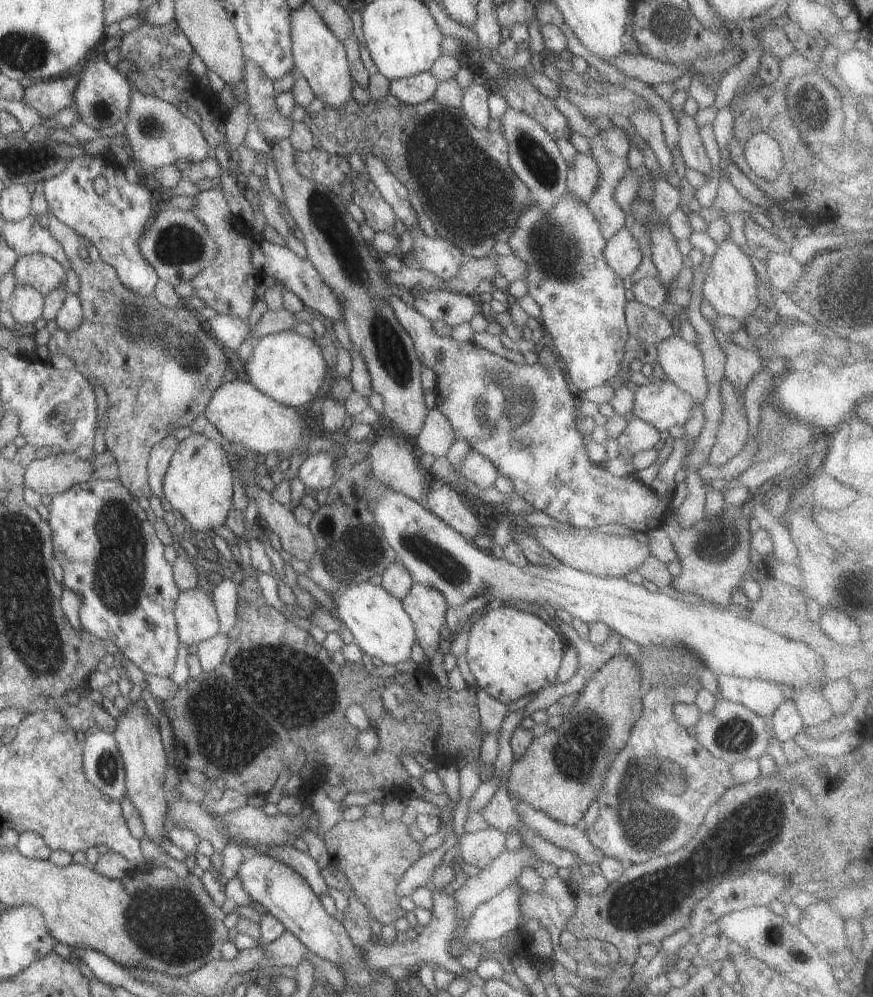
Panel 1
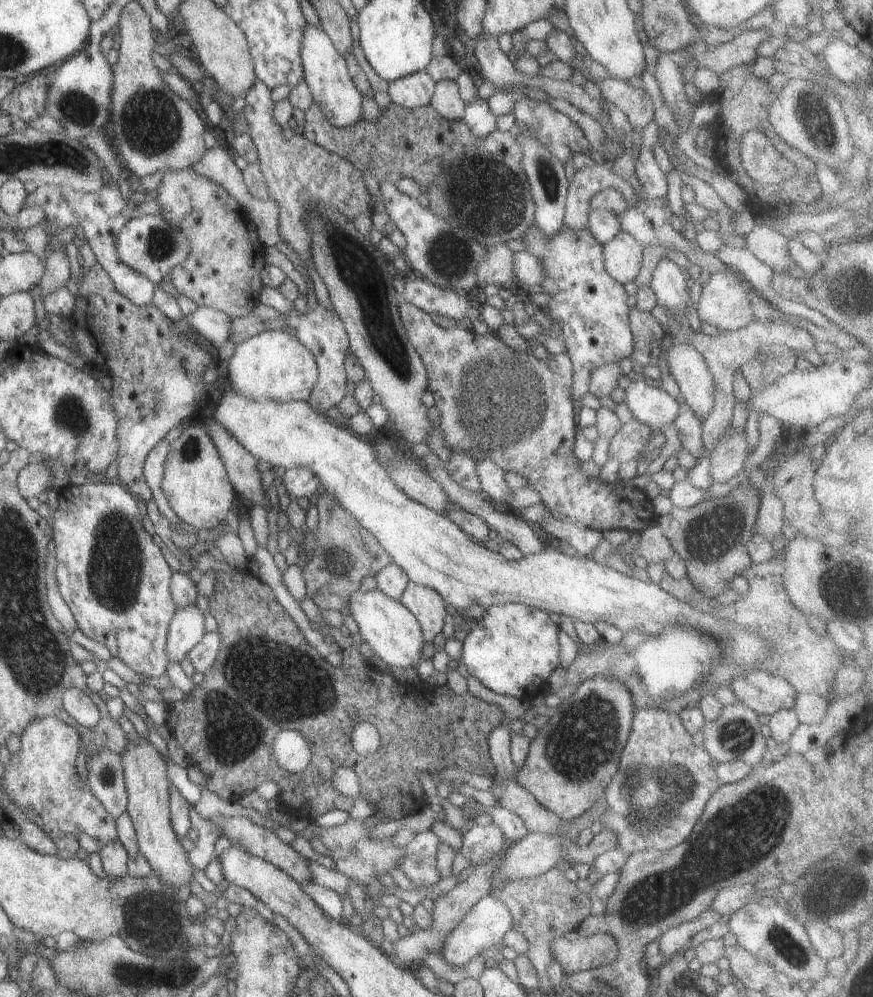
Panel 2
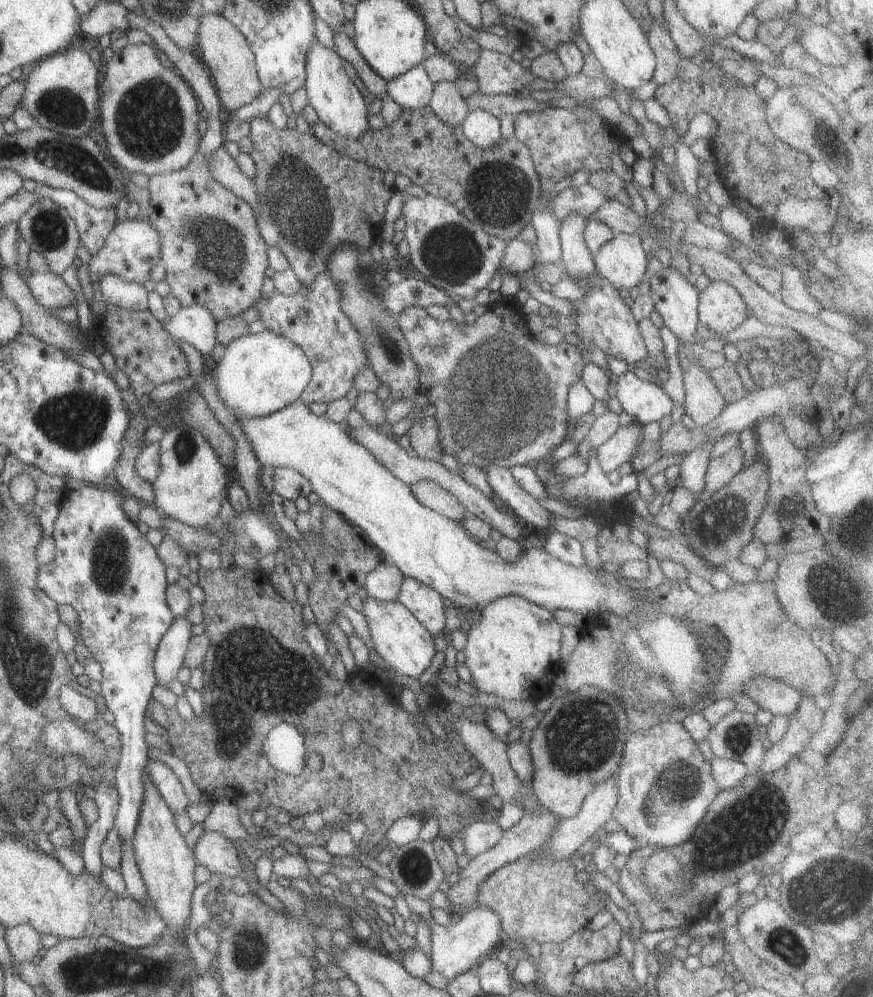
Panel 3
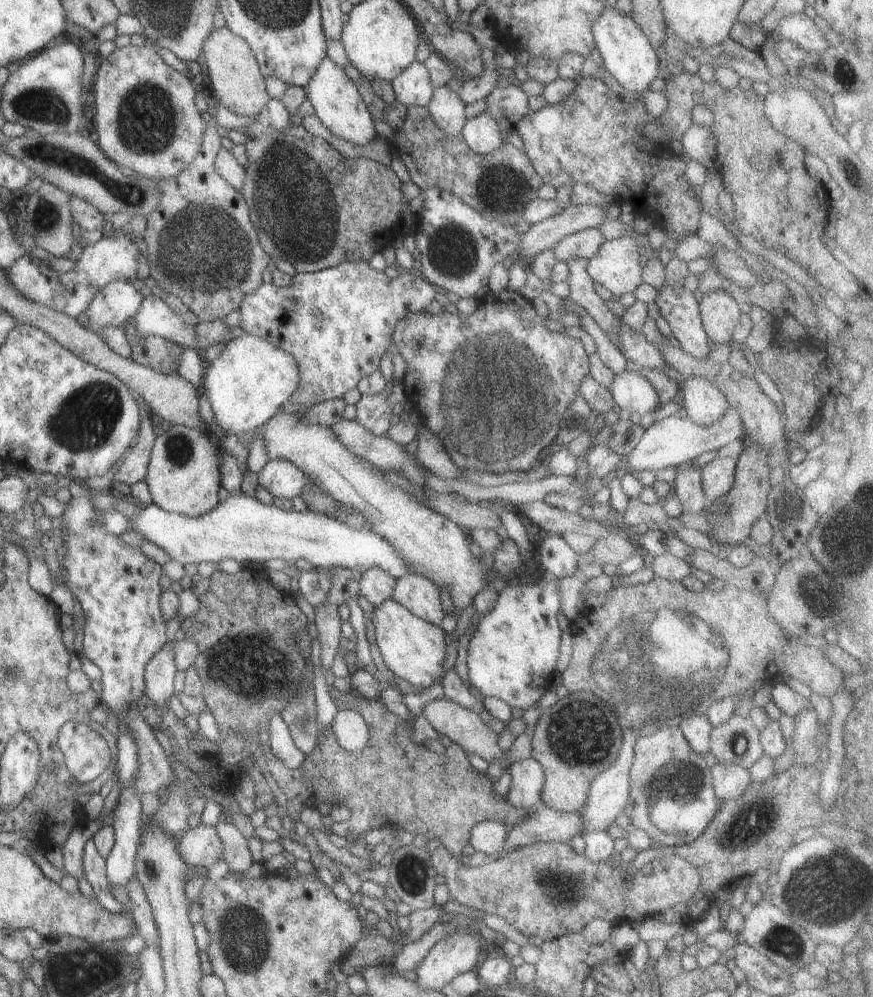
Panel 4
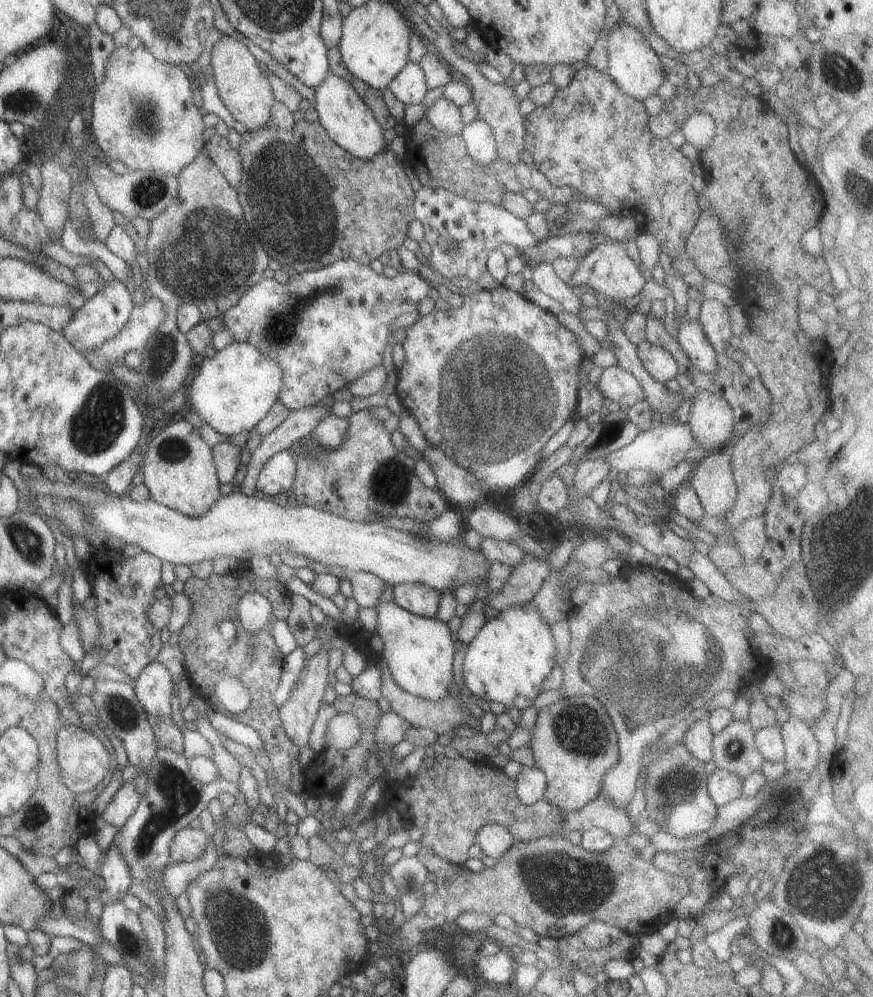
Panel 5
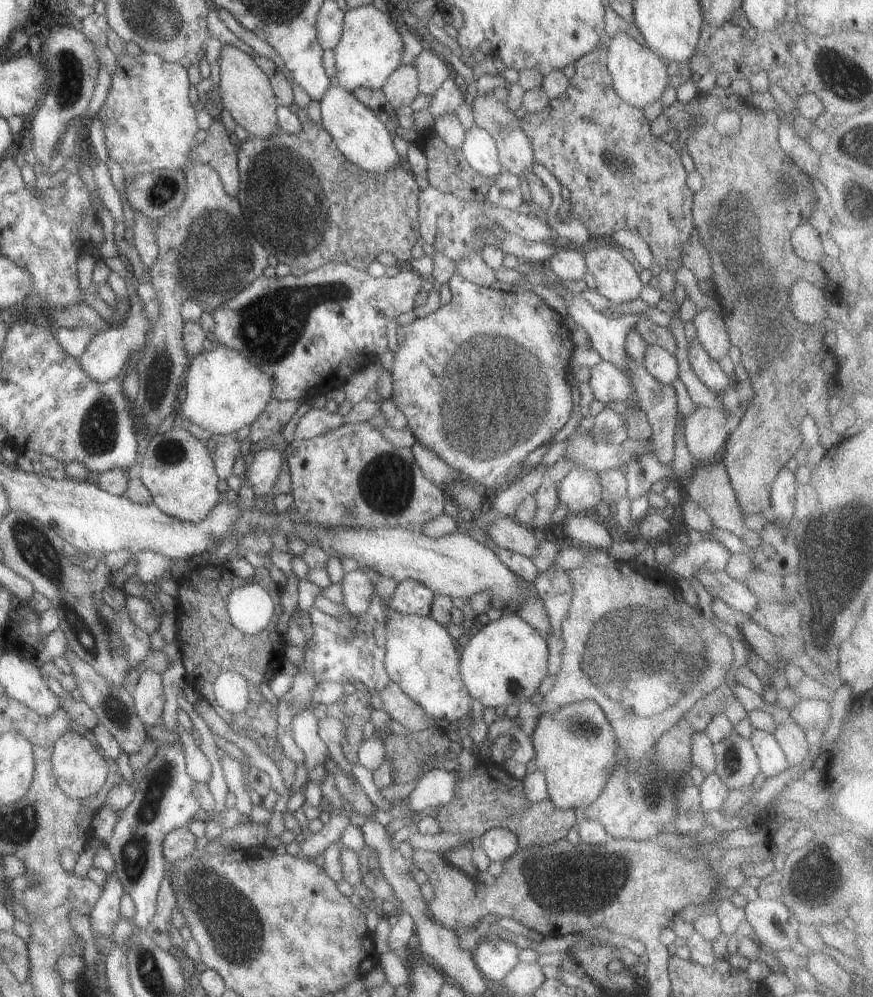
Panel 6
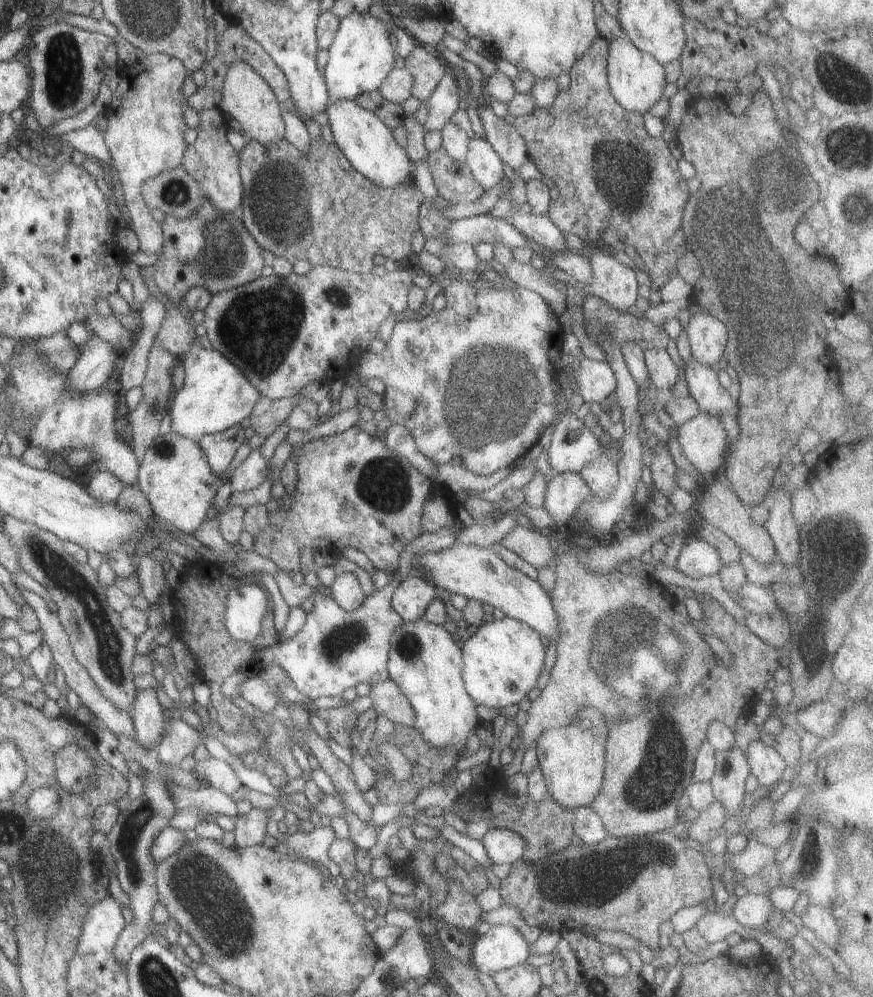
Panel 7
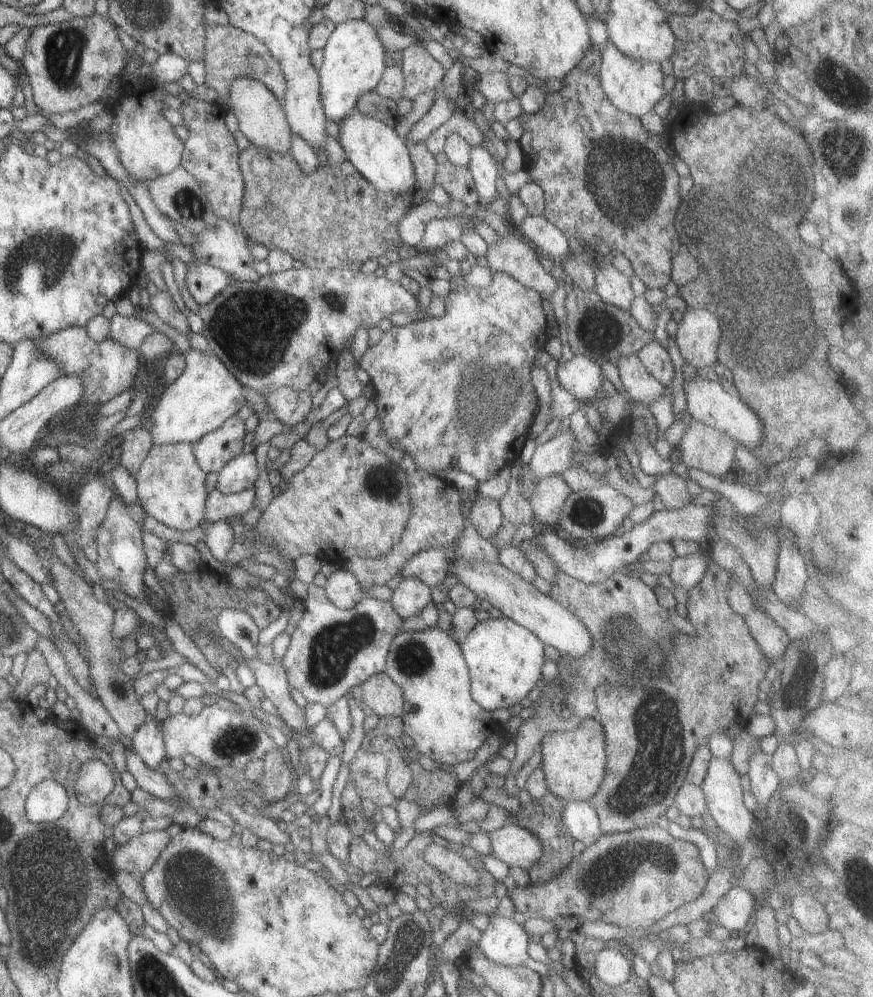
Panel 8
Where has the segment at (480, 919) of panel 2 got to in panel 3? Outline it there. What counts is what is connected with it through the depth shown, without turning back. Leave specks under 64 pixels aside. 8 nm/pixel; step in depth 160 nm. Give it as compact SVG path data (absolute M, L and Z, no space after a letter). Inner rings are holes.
M479 905L468 908L467 911L459 914L457 922L438 925L435 921L424 920L422 917L419 922L426 923L424 927L430 932L428 957L431 968L447 979L452 979L459 973L471 968L471 966L475 966L481 955L492 953L493 949L496 949L498 943L504 938L500 916L497 916L487 907L480 907Z

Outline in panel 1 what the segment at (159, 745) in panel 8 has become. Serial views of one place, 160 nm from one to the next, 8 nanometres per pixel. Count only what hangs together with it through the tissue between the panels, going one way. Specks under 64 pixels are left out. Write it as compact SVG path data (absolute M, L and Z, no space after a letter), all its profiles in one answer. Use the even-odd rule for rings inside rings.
M199 585L178 593L173 616L180 644L197 644L218 632L218 618L210 592Z

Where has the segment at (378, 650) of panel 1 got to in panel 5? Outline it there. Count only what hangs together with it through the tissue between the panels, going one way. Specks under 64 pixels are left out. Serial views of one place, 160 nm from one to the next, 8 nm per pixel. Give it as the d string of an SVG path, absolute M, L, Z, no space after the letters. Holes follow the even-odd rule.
M392 600L378 602L374 632L381 638L382 649L378 656L390 672L393 682L409 694L429 700L449 695L453 686L452 661L457 644L451 642L450 630L435 617L420 617L402 608Z

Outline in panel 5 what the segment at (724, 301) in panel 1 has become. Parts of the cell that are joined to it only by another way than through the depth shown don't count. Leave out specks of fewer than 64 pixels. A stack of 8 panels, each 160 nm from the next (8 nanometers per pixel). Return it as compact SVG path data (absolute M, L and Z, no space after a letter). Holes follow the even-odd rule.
M702 299L697 322L701 326L705 339L715 353L729 350L728 340L732 334L730 332L727 308L721 302Z

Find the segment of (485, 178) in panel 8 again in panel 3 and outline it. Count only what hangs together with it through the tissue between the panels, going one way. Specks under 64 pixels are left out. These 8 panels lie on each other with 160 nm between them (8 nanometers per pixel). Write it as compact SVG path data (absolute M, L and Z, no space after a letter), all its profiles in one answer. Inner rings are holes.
M485 110L468 111L460 124L462 135L476 147L485 148L499 142L499 121Z

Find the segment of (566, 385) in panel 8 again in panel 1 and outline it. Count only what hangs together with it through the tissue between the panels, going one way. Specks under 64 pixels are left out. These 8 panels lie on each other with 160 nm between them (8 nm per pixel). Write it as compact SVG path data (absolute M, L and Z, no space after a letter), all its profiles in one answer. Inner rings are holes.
M666 379L639 385L633 393L633 417L648 422L659 432L689 420L694 400Z

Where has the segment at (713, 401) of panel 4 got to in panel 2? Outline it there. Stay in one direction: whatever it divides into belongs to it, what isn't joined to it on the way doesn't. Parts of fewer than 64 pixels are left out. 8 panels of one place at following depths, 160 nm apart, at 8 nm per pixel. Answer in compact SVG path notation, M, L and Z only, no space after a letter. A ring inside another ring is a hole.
M676 343L669 346L665 355L667 356L668 372L678 386L681 402L687 405L696 417L703 418L713 406L714 380L702 354L687 344Z

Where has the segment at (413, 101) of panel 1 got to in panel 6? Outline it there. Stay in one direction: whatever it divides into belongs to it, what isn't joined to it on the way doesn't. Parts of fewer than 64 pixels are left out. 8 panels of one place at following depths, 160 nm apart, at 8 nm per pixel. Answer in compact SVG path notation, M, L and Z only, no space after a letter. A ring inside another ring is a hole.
M413 66L395 68L383 82L380 92L393 108L408 106L418 95L417 74Z

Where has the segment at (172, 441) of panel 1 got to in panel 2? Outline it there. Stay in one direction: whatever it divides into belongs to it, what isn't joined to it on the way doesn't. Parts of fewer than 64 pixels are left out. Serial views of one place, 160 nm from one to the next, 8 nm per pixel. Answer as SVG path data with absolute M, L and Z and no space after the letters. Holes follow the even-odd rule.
M166 440L159 441L153 448L147 453L145 460L142 464L142 477L149 487L151 498L155 502L158 511L163 518L166 518L171 526L171 529L178 530L183 533L191 533L191 530L195 530L191 525L186 525L181 522L175 513L170 509L167 499L163 494L160 487L160 480L163 472L163 465L169 452L170 444Z

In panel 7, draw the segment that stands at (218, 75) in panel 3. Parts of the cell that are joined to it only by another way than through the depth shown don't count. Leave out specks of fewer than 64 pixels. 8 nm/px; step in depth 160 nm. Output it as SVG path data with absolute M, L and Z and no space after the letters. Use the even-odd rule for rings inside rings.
M232 62L226 70L218 108L239 122L245 137L267 146L284 138L284 124L281 118L282 106L277 102L267 83L247 63Z

